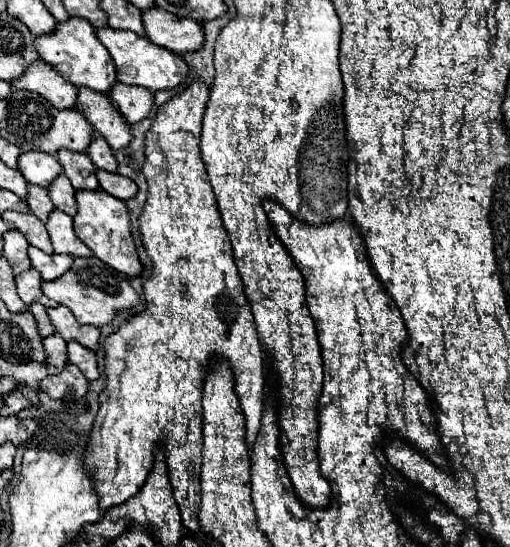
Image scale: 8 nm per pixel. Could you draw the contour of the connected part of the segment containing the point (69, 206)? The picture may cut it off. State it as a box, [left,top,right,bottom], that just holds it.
[49,173,77,215]

